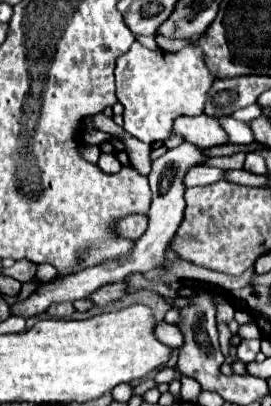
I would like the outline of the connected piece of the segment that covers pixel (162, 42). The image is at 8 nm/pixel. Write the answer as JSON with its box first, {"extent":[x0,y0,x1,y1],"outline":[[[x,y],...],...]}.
{"extent":[155,35,189,52],"outline":[[[155,35],[155,40],[162,50],[171,50],[171,52],[177,52],[177,50],[181,50],[183,46],[189,44],[189,42],[185,42],[185,40],[168,39],[161,35]]]}

